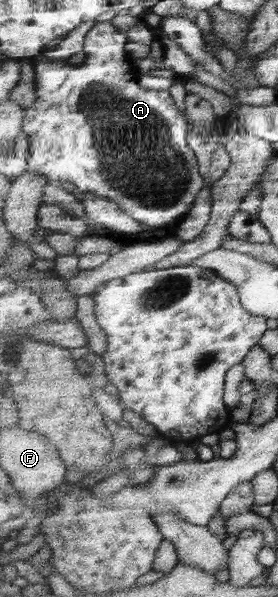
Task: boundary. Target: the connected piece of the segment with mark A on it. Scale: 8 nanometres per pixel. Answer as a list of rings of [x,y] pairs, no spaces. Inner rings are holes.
[[[110,21],[101,22],[97,23],[87,33],[84,44],[85,60],[80,66],[68,66],[64,62],[48,60],[44,53],[35,58],[34,68],[35,72],[37,72],[37,79],[35,79],[37,97],[35,103],[26,109],[26,119],[23,126],[24,132],[29,135],[31,147],[31,154],[27,159],[26,170],[33,173],[33,175],[35,173],[45,175],[47,176],[47,180],[51,182],[69,181],[74,184],[77,190],[83,193],[89,191],[95,193],[95,195],[105,196],[117,202],[129,216],[133,216],[141,224],[145,224],[148,228],[161,228],[169,224],[179,224],[186,218],[191,209],[195,207],[199,193],[203,191],[203,188],[206,188],[206,181],[201,176],[201,172],[199,172],[199,164],[197,164],[195,152],[189,148],[189,142],[187,142],[188,122],[185,120],[186,116],[177,108],[177,104],[175,104],[173,96],[169,94],[169,90],[156,92],[145,90],[145,88],[139,86],[137,80],[140,74],[135,63],[127,56],[127,50],[125,50],[125,45],[129,40],[128,34],[119,31]]]

